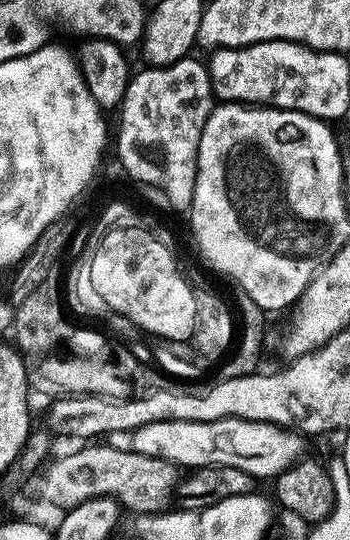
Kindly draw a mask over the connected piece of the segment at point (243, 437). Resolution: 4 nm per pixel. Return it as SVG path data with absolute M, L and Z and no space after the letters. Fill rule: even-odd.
M219 418L215 422L147 422L145 426L139 426L130 432L114 432L111 443L119 450L167 460L185 470L209 468L214 464L243 470L254 478L276 478L302 459L300 439L302 437L296 431L281 428L278 424L243 418Z

